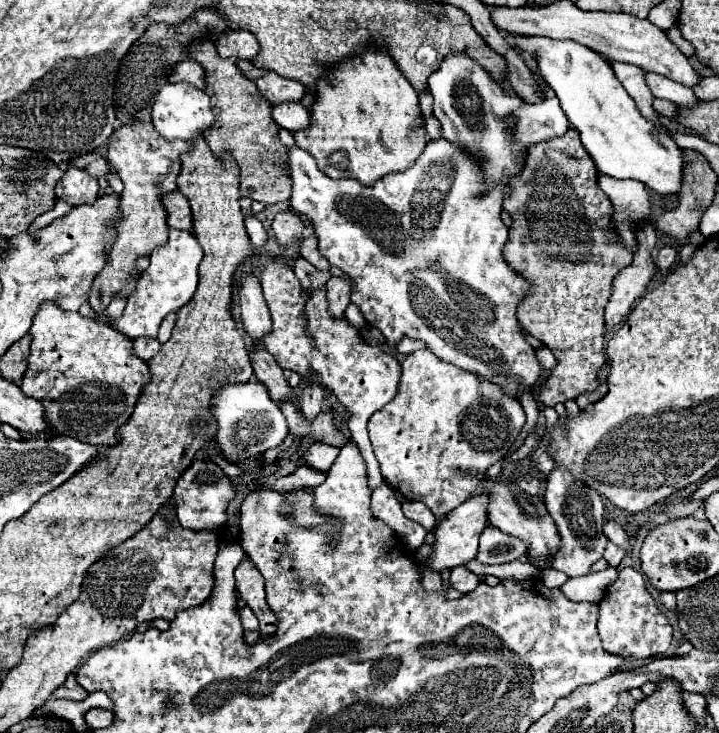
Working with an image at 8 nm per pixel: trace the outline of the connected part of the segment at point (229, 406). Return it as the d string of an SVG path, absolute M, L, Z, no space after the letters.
M257 381L221 387L213 395L211 413L213 413L213 419L217 421L215 445L221 451L223 459L233 465L241 463L243 459L259 457L273 447L279 447L289 435L285 415L281 413L279 405L269 397L265 385Z

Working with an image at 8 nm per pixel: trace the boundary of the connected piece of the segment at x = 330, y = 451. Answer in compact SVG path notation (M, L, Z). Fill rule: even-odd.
M315 443L305 453L305 459L307 459L309 467L319 469L319 471L329 471L331 465L333 465L333 461L337 459L337 453L339 453L339 447L335 447L335 445Z

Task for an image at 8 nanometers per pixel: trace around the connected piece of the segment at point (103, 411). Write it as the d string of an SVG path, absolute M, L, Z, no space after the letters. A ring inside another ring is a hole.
M53 301L41 303L33 317L33 343L21 391L45 405L47 423L59 435L113 447L119 441L119 427L131 417L149 381L149 367L133 355L131 339L107 323L63 311Z

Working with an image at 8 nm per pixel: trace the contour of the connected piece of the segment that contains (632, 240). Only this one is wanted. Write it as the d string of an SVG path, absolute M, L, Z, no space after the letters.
M599 175L599 187L607 193L607 197L613 203L615 211L615 237L621 245L627 249L633 249L637 243L635 235L635 223L639 223L641 217L649 217L651 205L649 205L649 191L641 181L619 181L607 175Z

